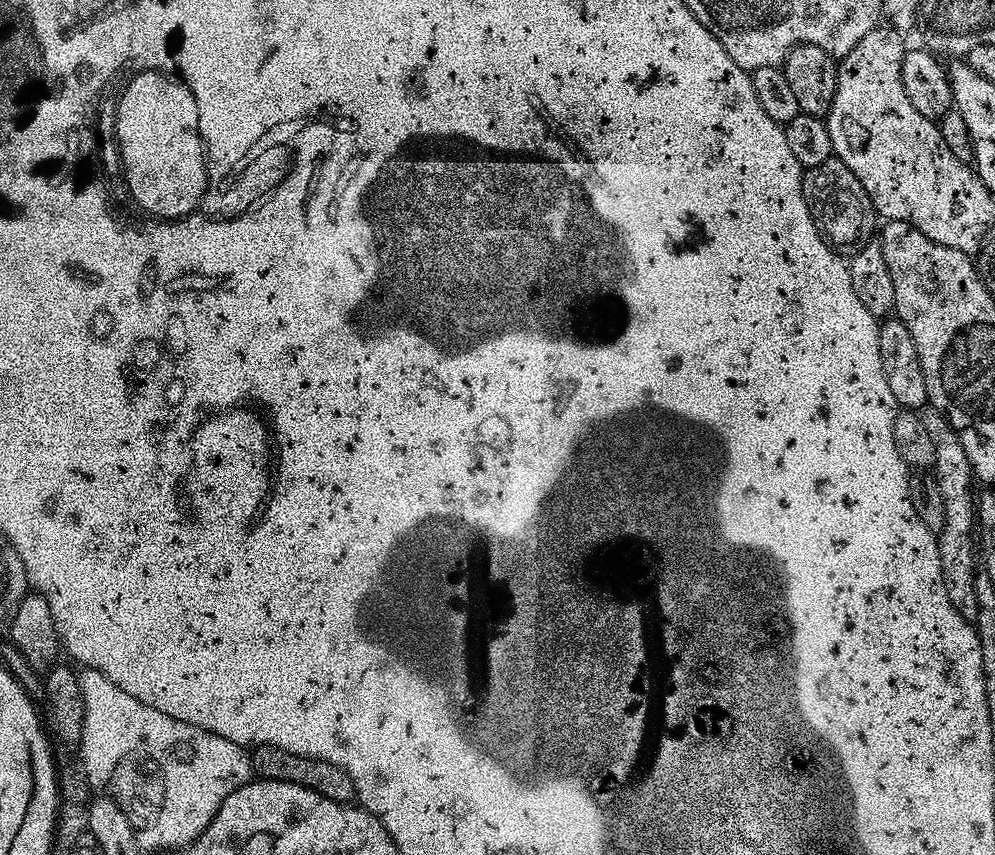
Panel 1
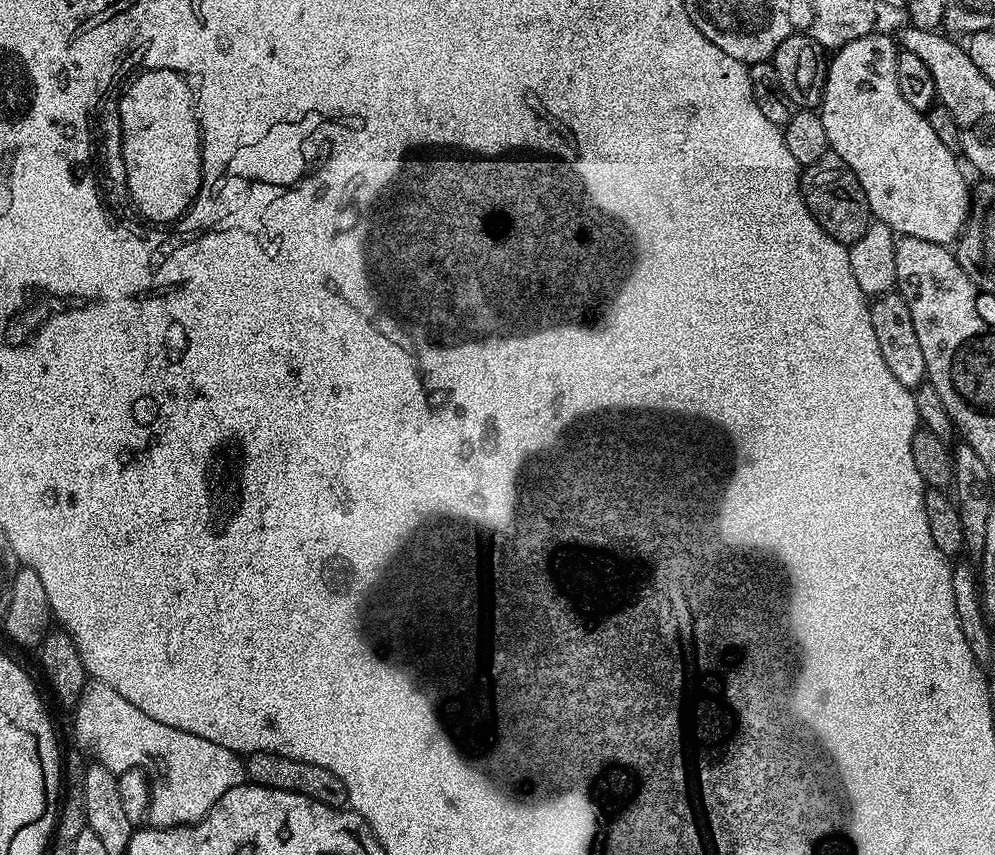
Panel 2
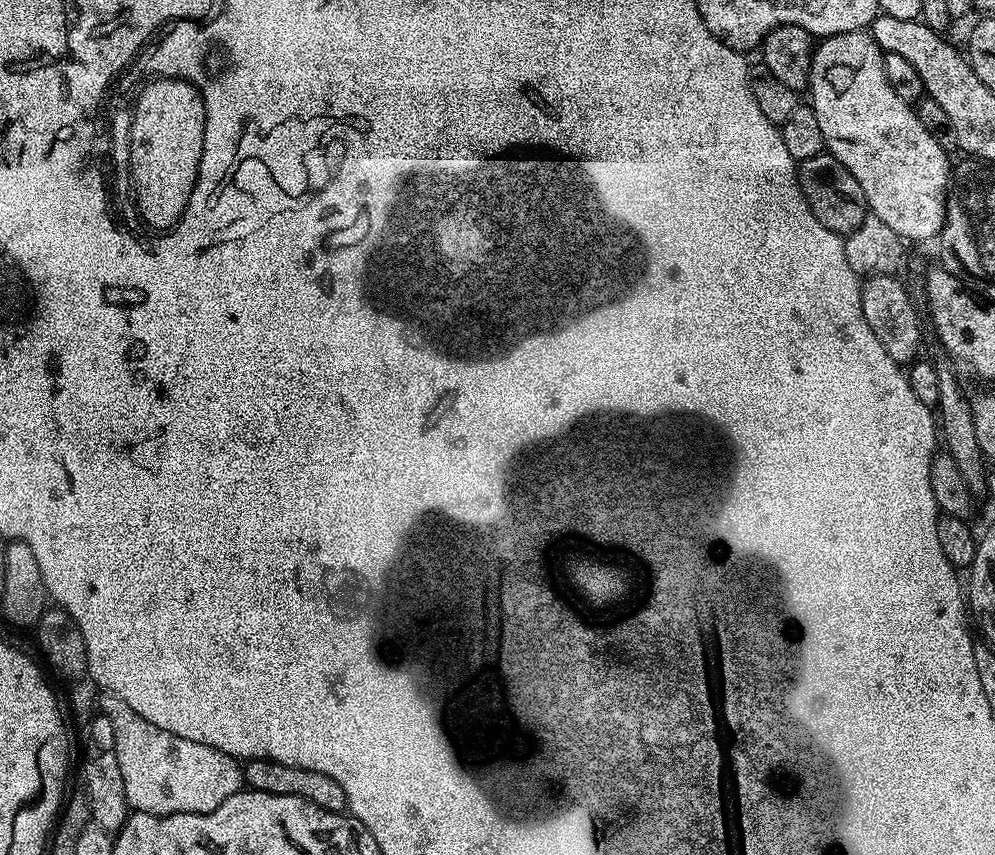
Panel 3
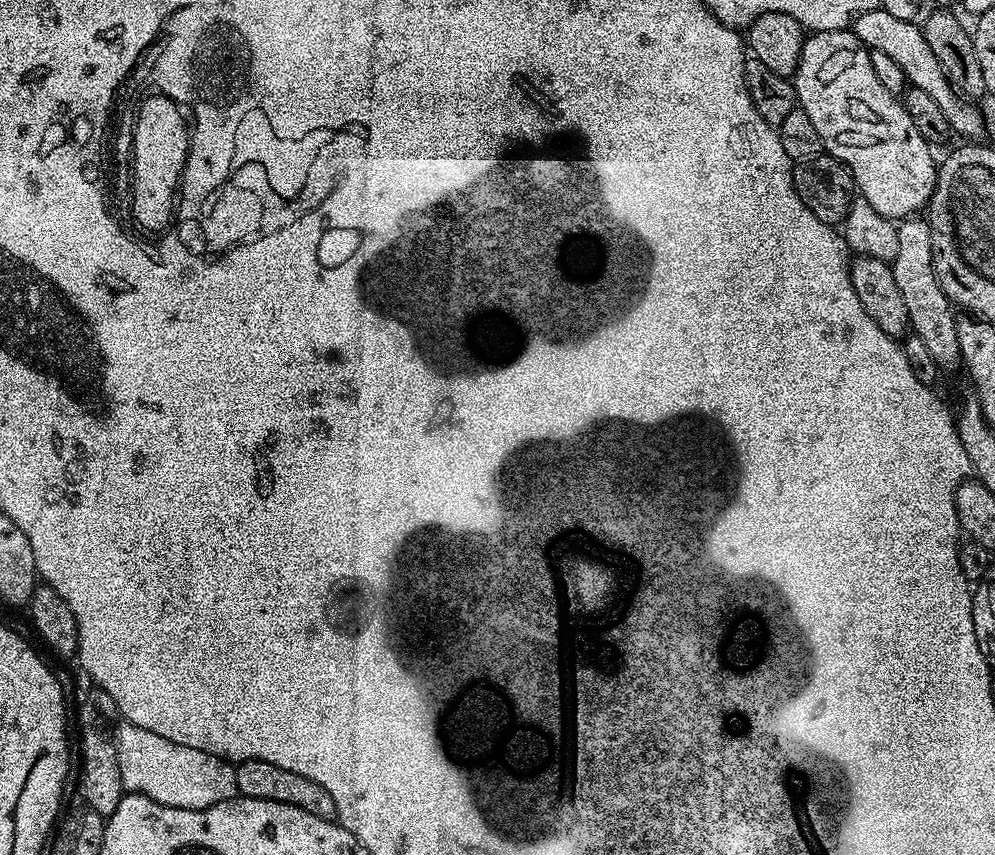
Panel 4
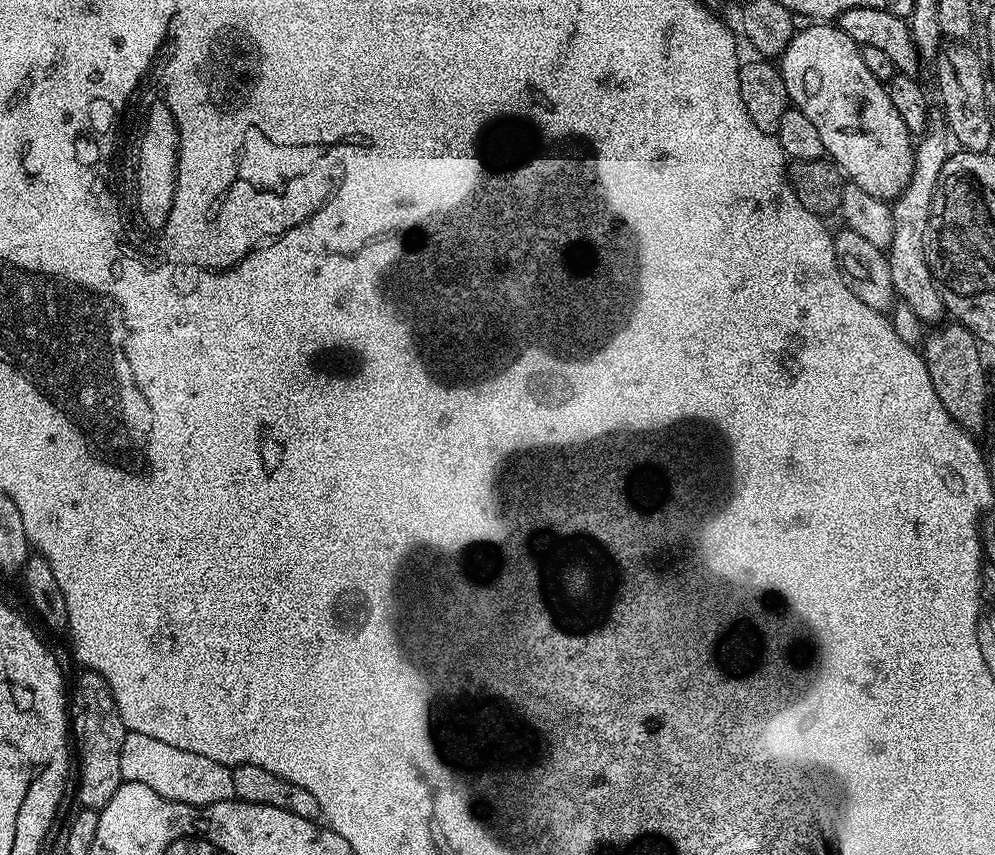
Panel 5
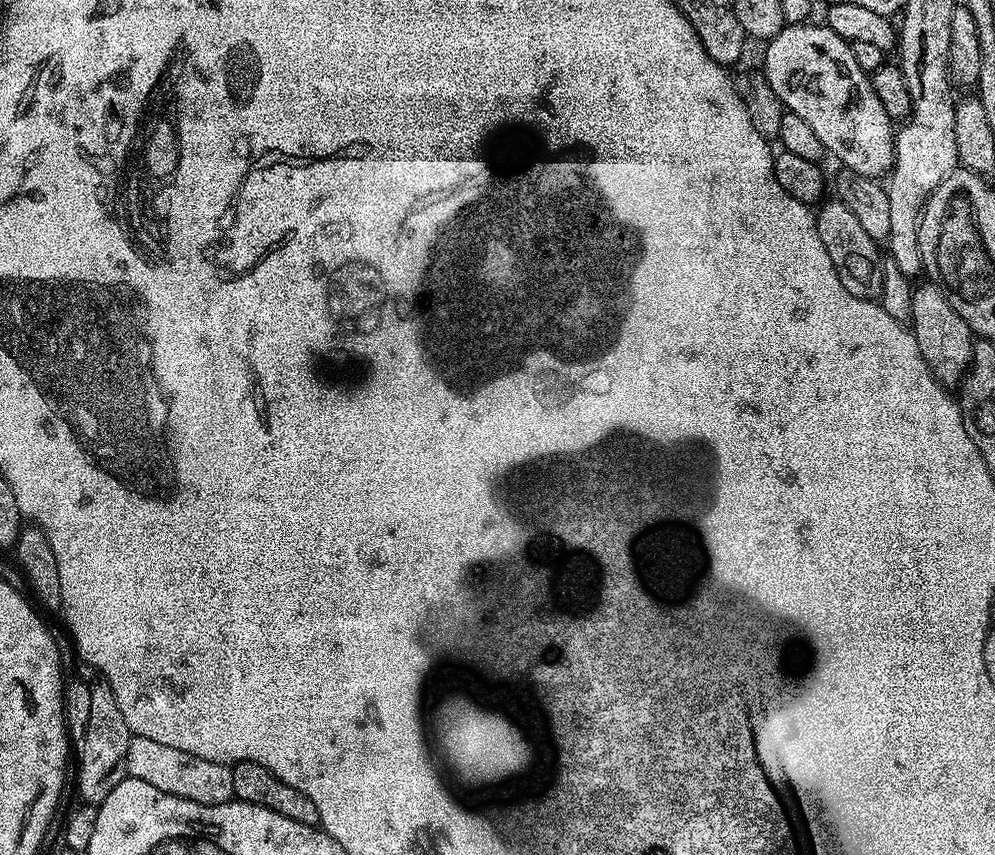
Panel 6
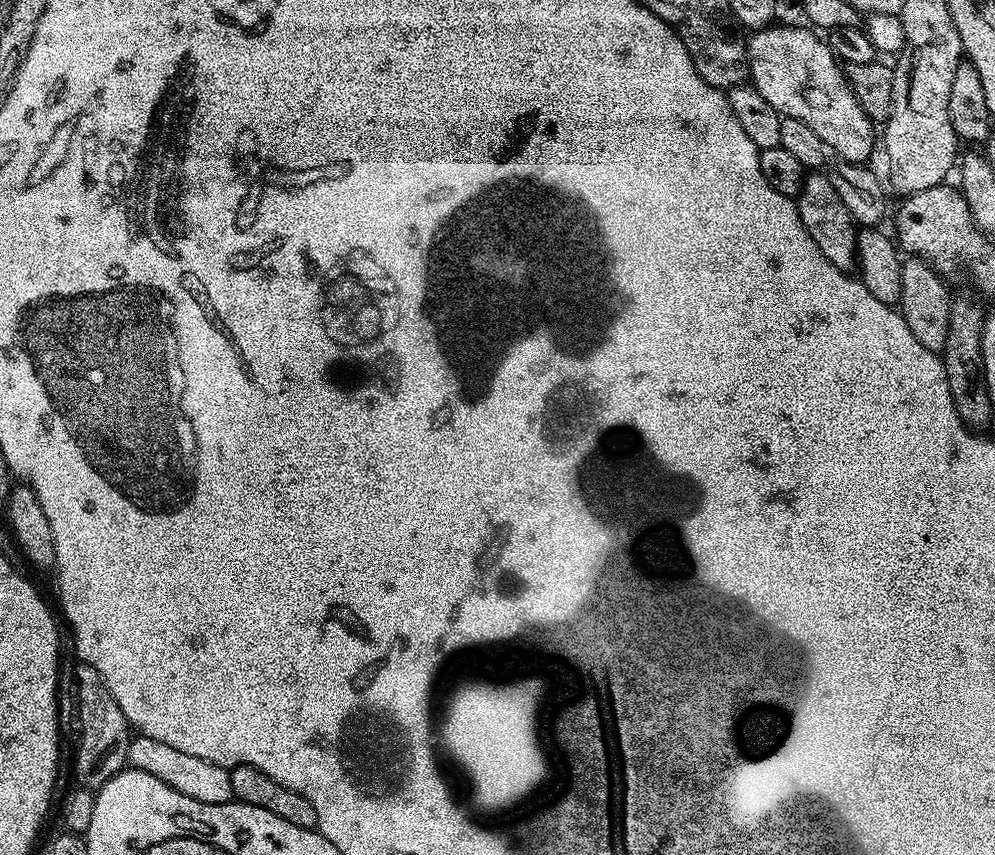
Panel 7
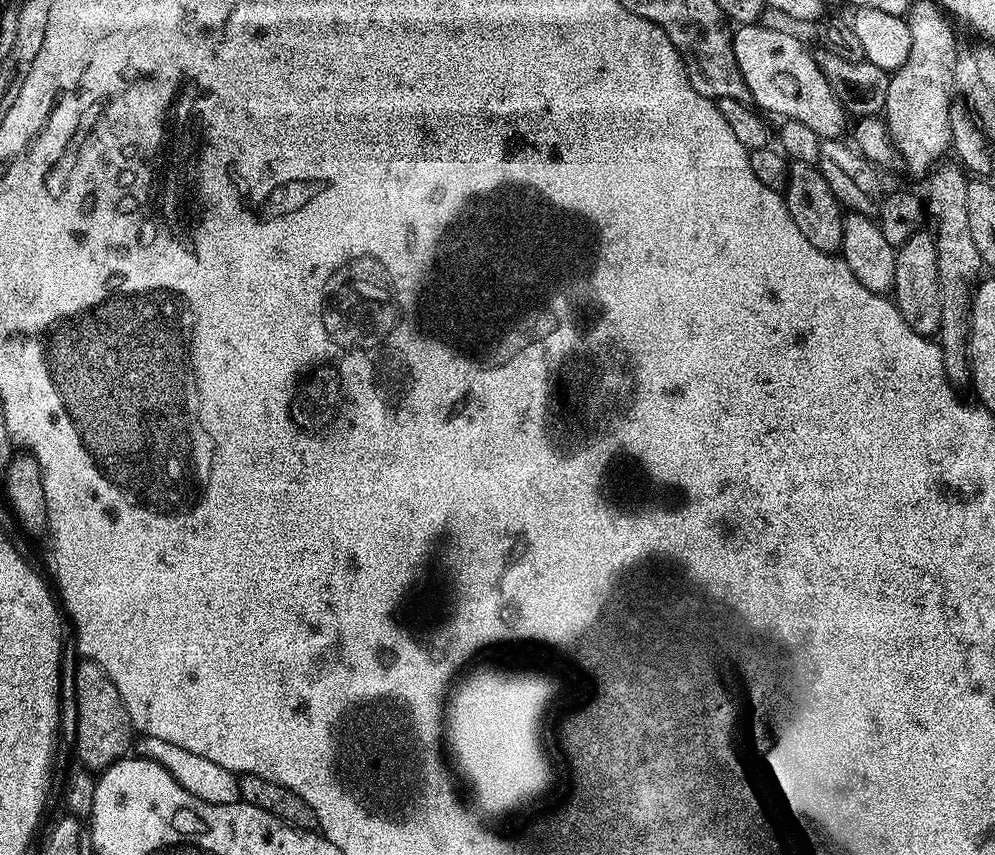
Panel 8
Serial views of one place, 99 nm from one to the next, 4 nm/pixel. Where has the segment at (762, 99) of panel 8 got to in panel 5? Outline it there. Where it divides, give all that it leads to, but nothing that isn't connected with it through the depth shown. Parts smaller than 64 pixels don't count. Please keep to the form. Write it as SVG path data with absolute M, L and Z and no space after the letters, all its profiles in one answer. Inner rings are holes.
M813 22L810 30L802 30L793 35L792 41L778 58L778 67L782 74L782 82L786 82L786 94L791 107L802 110L822 138L822 146L830 157L831 163L851 183L862 186L862 190L874 194L874 198L893 201L902 194L902 190L910 182L912 171L916 165L914 137L906 130L906 122L902 122L902 114L894 110L894 102L890 102L887 87L862 62L861 45L855 44L835 23Z

